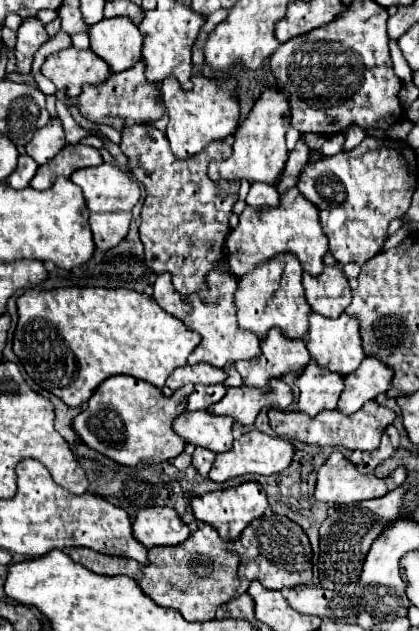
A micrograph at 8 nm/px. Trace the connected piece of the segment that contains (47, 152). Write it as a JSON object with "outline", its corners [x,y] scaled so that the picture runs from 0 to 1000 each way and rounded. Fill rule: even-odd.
{"outline":[[[124,189],[110,201],[100,201],[95,208],[86,208],[86,214],[67,223],[62,242],[91,261],[110,261],[115,255],[124,255],[134,249],[134,242],[153,230],[158,230],[158,217],[153,217],[148,192],[143,189]]]}

